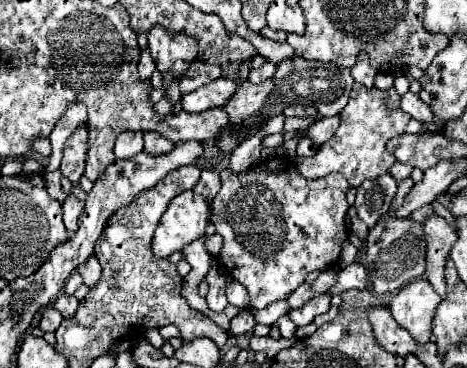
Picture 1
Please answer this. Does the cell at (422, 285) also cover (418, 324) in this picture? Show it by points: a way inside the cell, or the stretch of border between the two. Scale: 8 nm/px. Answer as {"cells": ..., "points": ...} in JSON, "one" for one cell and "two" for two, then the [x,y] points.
{"cells":"one","points":[[414,296]]}

